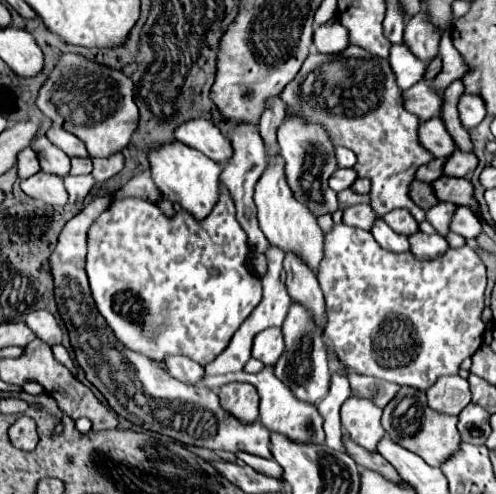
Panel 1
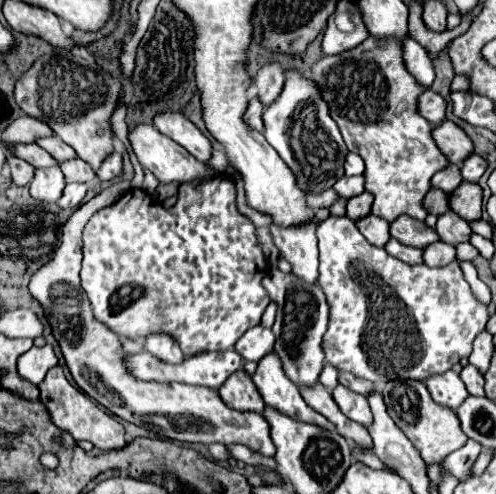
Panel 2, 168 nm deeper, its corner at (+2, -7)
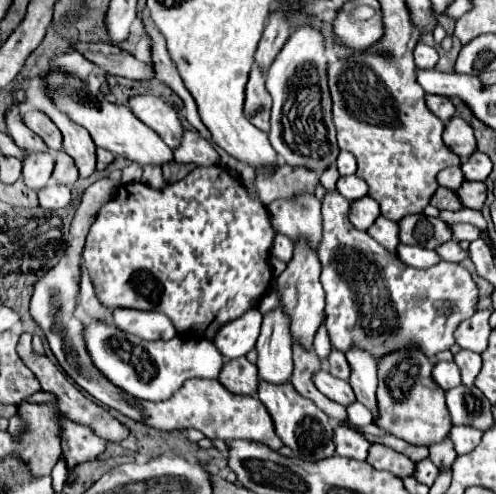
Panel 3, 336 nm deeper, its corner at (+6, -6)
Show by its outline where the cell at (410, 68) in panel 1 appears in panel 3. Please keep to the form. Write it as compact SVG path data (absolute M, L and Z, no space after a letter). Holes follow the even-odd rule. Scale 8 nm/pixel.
M417 43L415 47L415 65L421 67L421 69L433 69L439 61L439 55L437 55L437 49L435 47L429 47L425 43Z

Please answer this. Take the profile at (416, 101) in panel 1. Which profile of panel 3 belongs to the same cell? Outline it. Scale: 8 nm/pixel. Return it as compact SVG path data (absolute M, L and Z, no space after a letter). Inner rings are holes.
M425 95L425 101L427 101L427 107L429 111L433 111L439 119L447 121L455 115L455 105L451 103L449 97L441 97L441 95Z

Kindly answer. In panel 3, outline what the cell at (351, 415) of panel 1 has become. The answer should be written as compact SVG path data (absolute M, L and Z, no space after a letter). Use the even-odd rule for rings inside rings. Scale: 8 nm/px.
M319 369L315 375L313 375L313 383L317 385L317 389L327 395L329 399L341 403L341 405L349 405L355 401L355 395L353 395L353 389L349 387L347 381L341 381L333 375L329 375L329 371L323 371Z

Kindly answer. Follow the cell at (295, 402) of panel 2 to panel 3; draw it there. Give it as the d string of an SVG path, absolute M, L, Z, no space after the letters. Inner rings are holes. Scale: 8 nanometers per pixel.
M279 303L275 309L263 315L261 333L257 339L259 379L269 383L289 381L289 375L293 373L291 345L293 339L289 331L289 315Z

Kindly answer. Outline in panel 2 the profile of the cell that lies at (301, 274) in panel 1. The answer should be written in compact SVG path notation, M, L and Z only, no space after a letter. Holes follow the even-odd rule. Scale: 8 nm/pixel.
M313 220L301 228L271 228L271 236L281 252L281 258L285 258L291 264L291 272L307 284L317 284L319 260L315 226L317 222Z

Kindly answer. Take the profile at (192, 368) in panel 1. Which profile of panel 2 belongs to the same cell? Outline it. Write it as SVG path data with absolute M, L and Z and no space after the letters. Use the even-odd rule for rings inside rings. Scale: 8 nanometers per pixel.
M149 336L149 340L145 340L143 346L147 352L157 356L161 362L181 364L181 360L183 360L183 352L171 336Z

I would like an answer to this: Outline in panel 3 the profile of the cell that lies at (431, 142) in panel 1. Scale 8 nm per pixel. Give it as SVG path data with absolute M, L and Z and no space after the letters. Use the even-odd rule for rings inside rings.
M455 115L447 123L447 127L443 131L443 139L445 139L445 145L451 147L453 153L457 153L461 159L471 157L477 149L473 127L469 123L465 123L465 119L461 119L459 115Z

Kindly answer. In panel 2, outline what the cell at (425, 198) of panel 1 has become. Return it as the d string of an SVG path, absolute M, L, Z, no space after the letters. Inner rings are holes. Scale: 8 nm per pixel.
M431 188L425 198L423 198L423 208L429 212L429 214L435 214L435 216L441 216L445 210L449 210L447 206L447 194L441 192L439 188Z

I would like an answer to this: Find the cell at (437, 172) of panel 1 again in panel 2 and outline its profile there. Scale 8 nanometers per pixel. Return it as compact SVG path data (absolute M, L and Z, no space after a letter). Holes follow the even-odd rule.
M449 164L447 168L443 168L441 172L437 172L433 178L431 178L431 186L443 190L443 192L453 192L459 184L461 184L461 174L459 174L459 166L455 164Z

